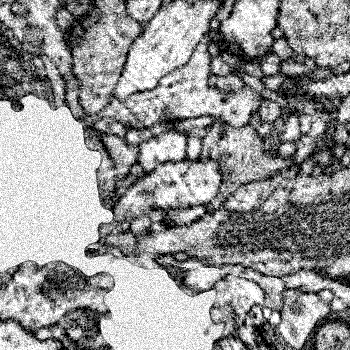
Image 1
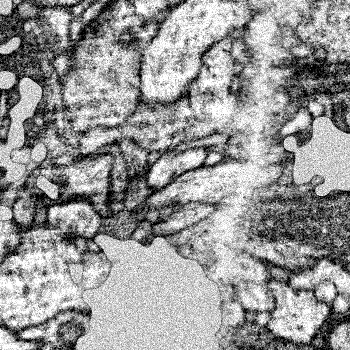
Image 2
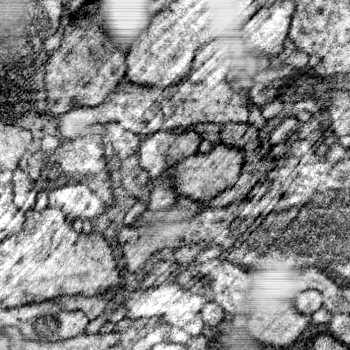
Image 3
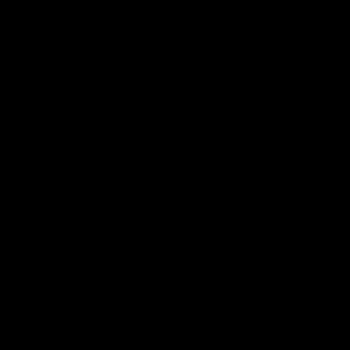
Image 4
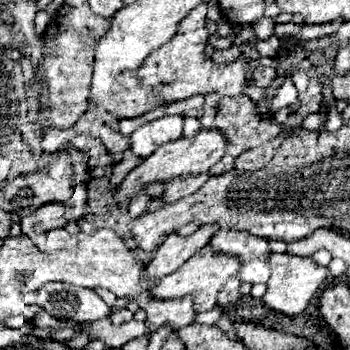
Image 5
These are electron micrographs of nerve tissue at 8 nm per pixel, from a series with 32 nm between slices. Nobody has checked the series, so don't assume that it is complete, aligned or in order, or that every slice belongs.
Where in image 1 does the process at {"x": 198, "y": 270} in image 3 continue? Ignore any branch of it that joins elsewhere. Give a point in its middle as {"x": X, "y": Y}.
{"x": 273, "y": 286}

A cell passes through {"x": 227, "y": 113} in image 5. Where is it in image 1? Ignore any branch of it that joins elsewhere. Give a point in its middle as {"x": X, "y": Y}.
{"x": 243, "y": 159}

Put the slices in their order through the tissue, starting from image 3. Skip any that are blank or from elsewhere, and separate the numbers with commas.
3, 2, 5, 1

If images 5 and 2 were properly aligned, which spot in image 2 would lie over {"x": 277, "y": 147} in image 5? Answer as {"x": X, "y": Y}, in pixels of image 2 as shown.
{"x": 287, "y": 169}

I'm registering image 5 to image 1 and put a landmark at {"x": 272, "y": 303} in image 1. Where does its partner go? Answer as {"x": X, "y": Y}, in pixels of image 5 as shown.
{"x": 258, "y": 273}

